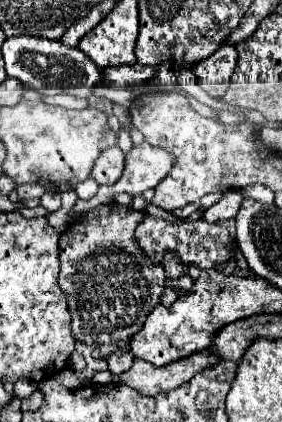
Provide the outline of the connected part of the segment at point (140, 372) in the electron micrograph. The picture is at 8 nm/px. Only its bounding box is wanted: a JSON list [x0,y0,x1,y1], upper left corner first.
[120,349,220,395]

